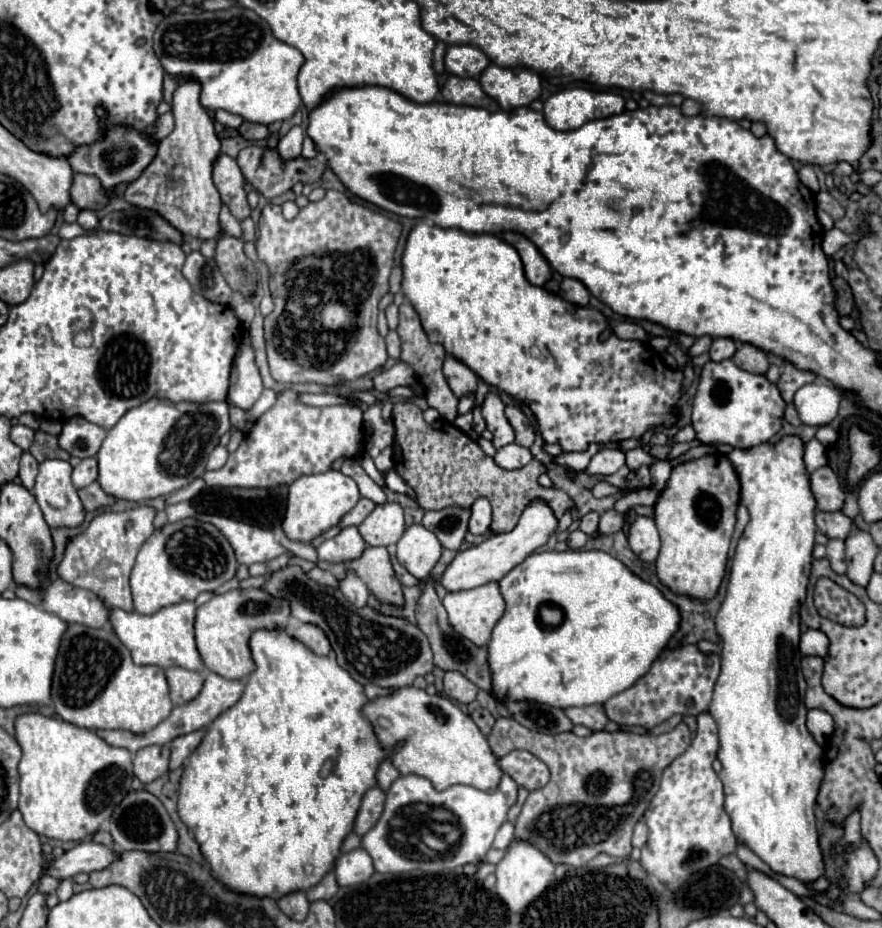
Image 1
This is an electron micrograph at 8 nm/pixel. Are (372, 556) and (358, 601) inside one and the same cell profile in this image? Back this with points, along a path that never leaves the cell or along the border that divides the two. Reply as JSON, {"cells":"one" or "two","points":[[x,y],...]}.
{"cells":"two","points":[[338,580],[343,579],[343,577],[345,577],[345,573],[349,569],[352,569],[365,582],[365,585],[368,587],[368,590],[370,592]]}

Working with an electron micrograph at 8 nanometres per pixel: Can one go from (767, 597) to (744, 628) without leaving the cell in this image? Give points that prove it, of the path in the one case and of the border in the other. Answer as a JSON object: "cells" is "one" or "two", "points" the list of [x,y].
{"cells":"one","points":[[765,617]]}

